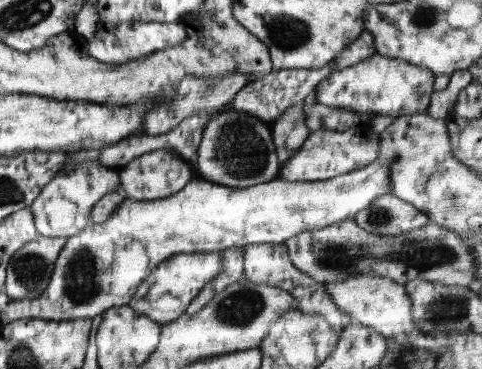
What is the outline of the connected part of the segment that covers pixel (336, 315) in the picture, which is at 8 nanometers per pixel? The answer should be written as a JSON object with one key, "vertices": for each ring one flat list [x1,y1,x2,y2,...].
{"vertices":[[273,243,246,244,245,256,243,256,243,269,245,278,255,284,282,288,296,300,297,308,303,313,317,314,325,319,332,328,341,333,343,329,352,324,350,316,343,312,326,291,324,283,313,280,309,275,297,270,291,259,285,244,275,245]]}

